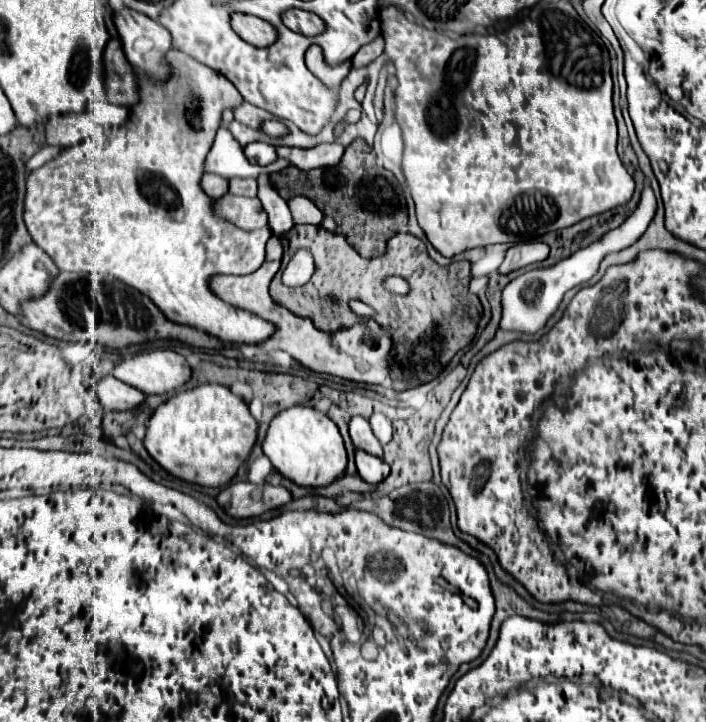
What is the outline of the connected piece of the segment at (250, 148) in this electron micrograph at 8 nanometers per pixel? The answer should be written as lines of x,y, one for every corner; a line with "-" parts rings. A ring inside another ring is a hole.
251,142
243,148
243,152
251,164
257,162
259,166
267,166
277,158
275,148
271,144
265,144
265,142

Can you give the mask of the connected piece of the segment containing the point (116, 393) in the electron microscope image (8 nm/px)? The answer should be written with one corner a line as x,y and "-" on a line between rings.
107,376
97,382
97,396
99,396
105,412
133,410
145,400
143,392
135,390
133,386
127,386
125,382
121,382
113,376

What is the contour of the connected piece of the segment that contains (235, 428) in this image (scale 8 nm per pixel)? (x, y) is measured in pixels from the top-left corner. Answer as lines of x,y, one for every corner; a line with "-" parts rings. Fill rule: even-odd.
203,384
179,394
173,394
167,402
163,402
147,424
147,436
145,436
145,448
147,452
175,478
181,478
191,484
207,486
207,488
219,488
231,482
231,478
237,474
239,466
249,458
253,446
257,442
257,422
249,414
247,404
235,396
227,386
221,384

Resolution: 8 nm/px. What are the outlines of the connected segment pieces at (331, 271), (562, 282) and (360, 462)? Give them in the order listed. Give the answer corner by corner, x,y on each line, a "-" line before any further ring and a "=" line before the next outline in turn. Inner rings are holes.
297,224
283,236
279,236
289,250
281,260
281,270
275,274
269,286
271,298
291,310
297,316
313,320
315,328
323,332
339,332
351,328
357,322
357,316
351,314
347,302
351,298
359,298
361,302
369,304
377,312
377,324
383,326
391,338
391,384
393,390
401,392
413,386
421,386
437,378
443,368
451,362
451,358
463,350
475,336
477,324
481,320
479,310
481,304
475,296
469,294
469,278
471,278
471,264
467,260
457,262
457,266
443,268
433,262
427,254
425,244
415,238
413,234
399,232
393,236
393,248
375,258
367,260
361,258
341,234
331,234
323,226
311,224
-
307,248
315,258
315,274
313,278
301,288
287,288
281,282
281,272
289,258
299,250
-
387,276
403,276
411,290
407,296
395,296
387,292
381,284
=
651,186
643,188
641,200
635,208
635,212
615,230
607,232
605,236
601,236
595,244
589,244
587,248
581,248
579,252
571,254
569,258
557,262
555,266
549,268
537,268
537,270
529,270
523,272
521,276
513,278
501,292
501,306
503,306
503,318
501,318
501,328
505,330
523,330
523,332
537,332
545,326
545,322
549,320
549,316
557,310
561,298
565,296
567,290
571,290
577,284
587,282
599,268
599,262
609,254
609,252
619,252
627,246
631,246
647,228
647,224
653,220
655,216
655,194
651,190
=
357,450
357,456
355,456
355,462
357,462
357,470
359,470
359,476
369,482
369,484
379,484
381,480
385,480
389,476
389,468
387,464
377,458
377,456
371,456
363,450

